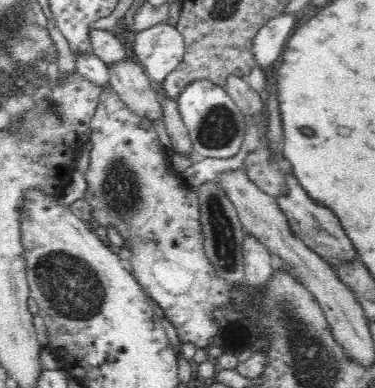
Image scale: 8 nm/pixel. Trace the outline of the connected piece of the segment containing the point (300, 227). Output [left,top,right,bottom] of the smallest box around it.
[276,171,356,266]

